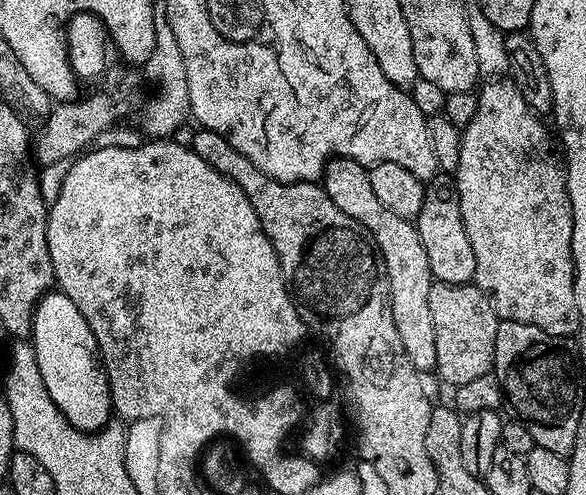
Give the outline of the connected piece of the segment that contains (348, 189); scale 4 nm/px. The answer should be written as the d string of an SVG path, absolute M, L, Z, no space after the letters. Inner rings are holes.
M331 157L324 164L322 188L326 191L326 195L330 195L330 203L334 203L334 207L338 207L338 211L350 215L350 219L362 223L362 227L366 227L366 231L370 231L370 235L380 251L380 258L384 260L386 267L388 302L390 303L390 311L394 315L394 327L398 327L398 339L402 339L402 351L406 351L406 359L410 359L410 363L421 375L428 375L428 372L431 374L435 370L438 359L438 347L434 343L434 319L430 316L430 287L434 278L430 271L430 259L426 259L426 250L422 247L422 239L418 239L415 224L394 215L394 211L389 211L378 200L378 194L370 184L368 169L354 159Z

